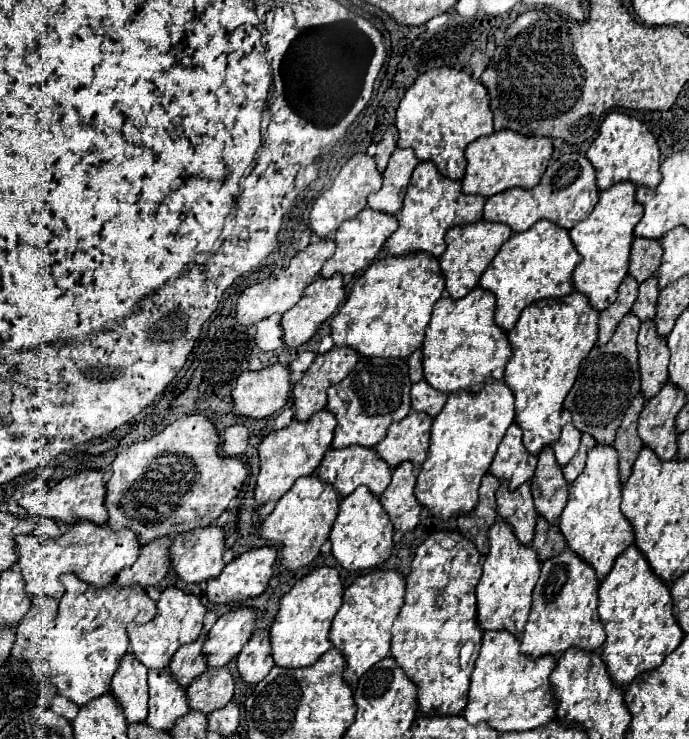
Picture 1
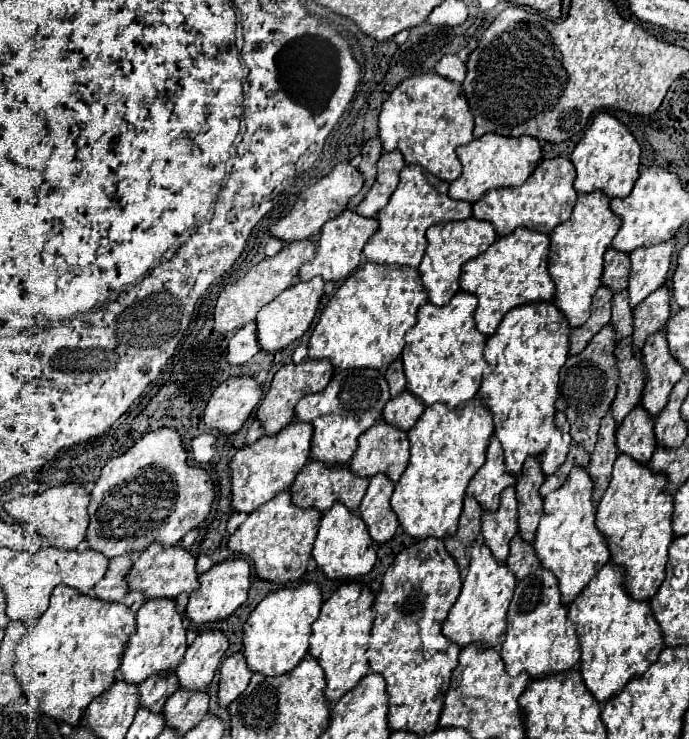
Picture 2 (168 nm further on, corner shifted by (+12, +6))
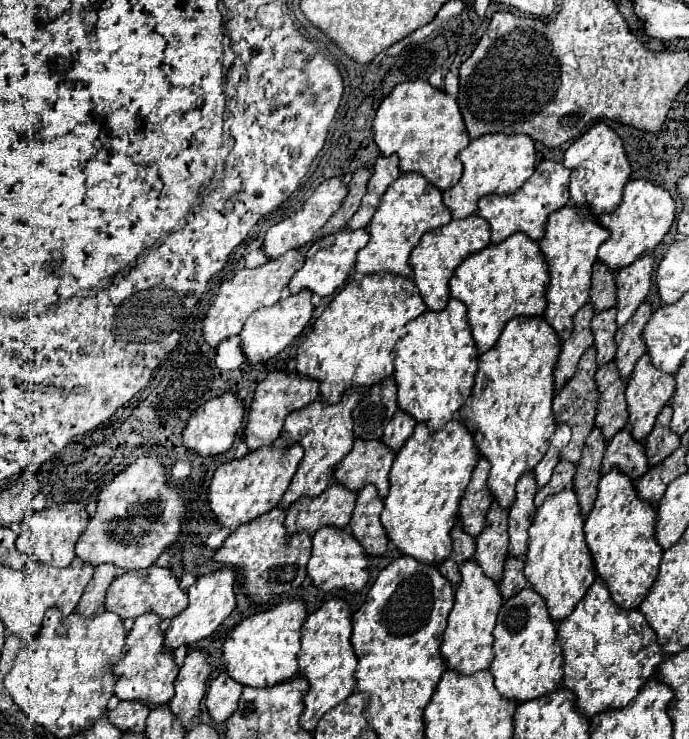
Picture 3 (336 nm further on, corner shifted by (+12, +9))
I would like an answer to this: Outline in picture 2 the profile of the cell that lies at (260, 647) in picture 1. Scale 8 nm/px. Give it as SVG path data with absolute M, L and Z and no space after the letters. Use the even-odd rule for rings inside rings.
M236 652L224 660L220 666L220 682L218 682L218 706L226 708L232 700L236 700L248 686L252 674L246 666L242 652Z

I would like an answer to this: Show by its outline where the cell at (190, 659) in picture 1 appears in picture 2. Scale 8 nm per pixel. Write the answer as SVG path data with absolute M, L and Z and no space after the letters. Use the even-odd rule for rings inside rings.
M174 674L166 678L152 676L146 682L142 682L138 690L140 690L140 708L146 708L150 712L160 712L168 696L178 690L178 678Z

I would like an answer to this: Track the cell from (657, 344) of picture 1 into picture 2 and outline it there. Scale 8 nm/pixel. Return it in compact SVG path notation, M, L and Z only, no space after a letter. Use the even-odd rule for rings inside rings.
M630 336L624 338L616 346L614 356L616 356L616 368L618 368L620 380L618 380L616 398L612 402L612 416L620 424L626 418L626 414L640 404L646 374L642 372L644 368L642 368L640 358L634 358L634 354L632 354L632 340L630 340Z

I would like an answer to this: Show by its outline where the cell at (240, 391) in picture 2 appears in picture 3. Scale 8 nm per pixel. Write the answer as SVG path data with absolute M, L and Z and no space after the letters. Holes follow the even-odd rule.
M226 391L222 395L216 395L192 413L192 417L188 419L188 425L182 433L182 443L188 449L194 449L200 455L224 453L232 447L232 443L236 439L236 433L242 429L244 415L246 415L244 403L238 399L238 395L234 391Z

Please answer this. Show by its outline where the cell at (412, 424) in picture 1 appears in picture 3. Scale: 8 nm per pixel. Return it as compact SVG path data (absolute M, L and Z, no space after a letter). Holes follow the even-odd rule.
M356 439L352 451L342 459L340 465L336 465L334 479L350 491L360 491L364 485L374 483L378 495L384 499L390 489L388 475L394 457L396 451L392 451L380 439Z

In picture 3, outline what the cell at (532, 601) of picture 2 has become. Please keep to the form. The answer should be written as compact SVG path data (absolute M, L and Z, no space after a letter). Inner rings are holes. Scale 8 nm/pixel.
M526 587L506 599L498 613L490 673L494 675L496 689L504 697L516 699L518 703L546 695L562 683L564 655L556 635L556 623L548 613L544 597L540 597L532 587Z

